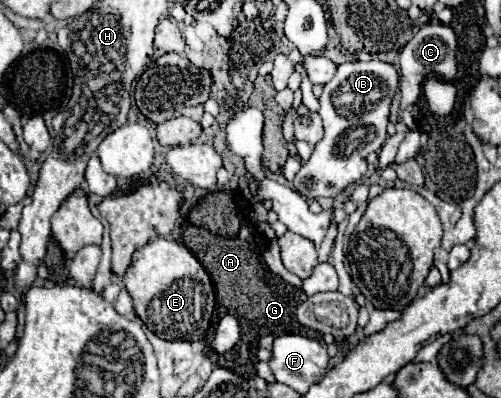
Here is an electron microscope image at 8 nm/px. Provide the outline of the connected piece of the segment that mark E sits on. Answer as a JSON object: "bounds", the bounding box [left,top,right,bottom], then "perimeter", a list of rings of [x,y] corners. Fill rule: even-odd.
{"bounds":[124,238,214,340],"perimeter":[[[154,238],[138,248],[124,274],[138,318],[162,340],[204,340],[214,312],[214,286],[192,252],[174,240]]]}

